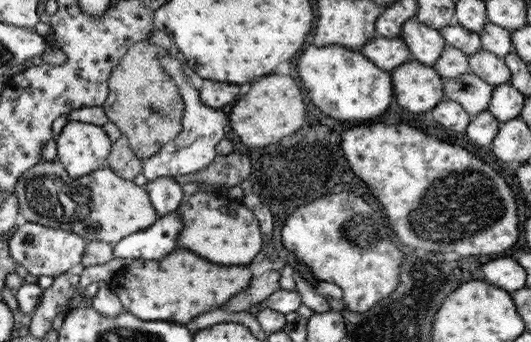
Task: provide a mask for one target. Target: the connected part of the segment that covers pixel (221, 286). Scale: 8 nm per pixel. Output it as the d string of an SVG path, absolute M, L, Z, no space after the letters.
M175 249L171 255L159 261L135 259L127 262L121 273L117 273L106 285L118 297L122 307L137 319L171 321L173 324L185 325L199 313L205 313L213 307L224 305L227 299L235 295L235 291L243 291L251 281L251 271L247 267L219 267L209 263L187 249Z

